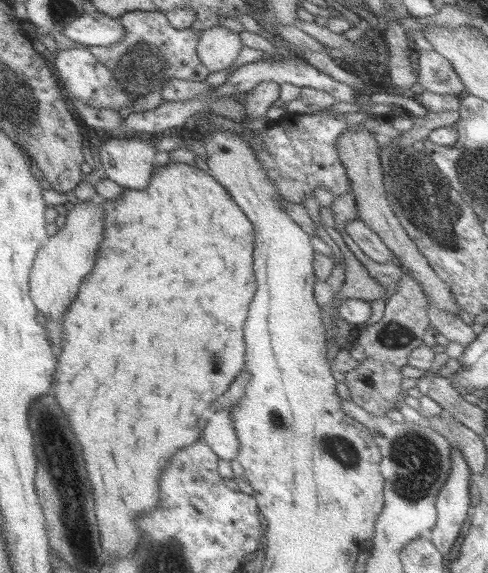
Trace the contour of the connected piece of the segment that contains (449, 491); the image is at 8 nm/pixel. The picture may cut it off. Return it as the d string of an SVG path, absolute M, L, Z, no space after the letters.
M451 448L451 460L451 472L435 501L437 520L427 535L443 555L447 555L458 540L472 510L468 489L469 467L456 449Z

